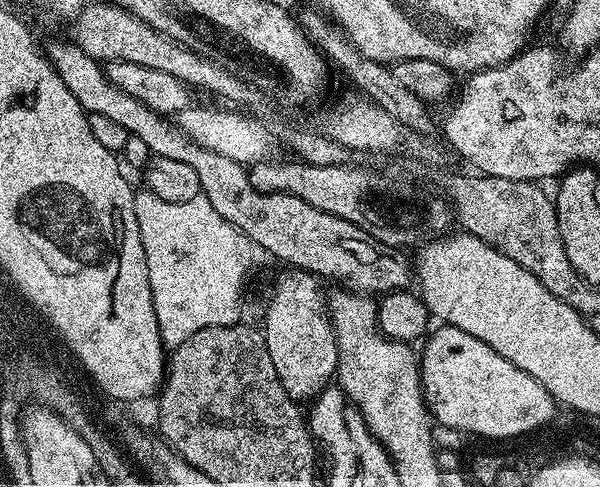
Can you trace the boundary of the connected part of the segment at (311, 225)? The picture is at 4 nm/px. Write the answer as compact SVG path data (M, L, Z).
M53 43L47 47L47 58L51 66L63 77L63 85L75 93L75 101L89 115L108 117L123 125L123 129L135 138L139 138L149 147L150 156L171 157L171 161L183 161L191 165L199 176L201 195L211 201L215 213L223 221L231 221L253 242L254 248L274 255L281 265L288 265L298 271L308 271L322 280L334 279L344 290L359 295L380 297L393 291L404 291L411 283L411 263L404 259L404 254L394 248L385 247L375 242L369 234L343 217L323 213L315 205L307 205L299 197L288 193L263 193L251 185L246 164L231 161L231 157L222 157L203 149L181 129L172 118L155 113L143 101L123 93L119 85L111 85L106 68L98 60L92 59L76 44Z

